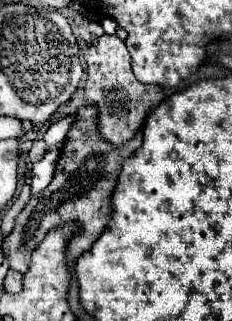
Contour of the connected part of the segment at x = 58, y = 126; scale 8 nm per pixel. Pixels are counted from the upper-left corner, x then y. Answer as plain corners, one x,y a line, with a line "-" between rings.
66,115
66,117
54,121
54,123
40,135
40,139
42,139
44,145
46,145
46,149
52,149
52,147
56,147
56,145
60,145
60,143
64,141
66,131
70,129
70,119
74,119
74,115

